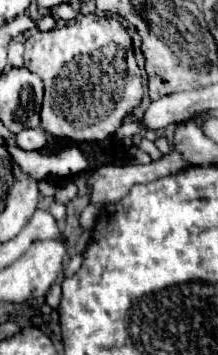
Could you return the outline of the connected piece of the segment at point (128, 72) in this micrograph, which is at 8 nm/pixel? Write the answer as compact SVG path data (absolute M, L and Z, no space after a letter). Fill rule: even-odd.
M77 16L73 24L57 26L49 32L35 32L25 40L25 68L41 76L45 84L41 126L53 138L69 138L73 142L105 140L119 128L121 120L141 104L143 86L139 66L135 64L133 32L109 16ZM75 86L81 94L75 94Z

